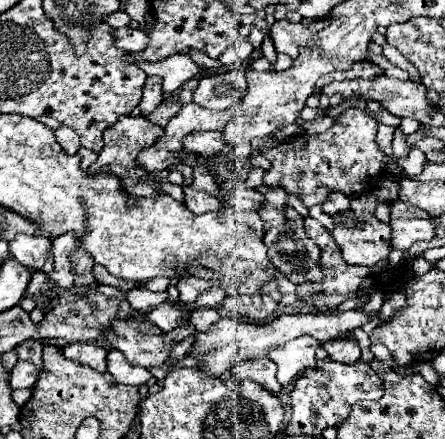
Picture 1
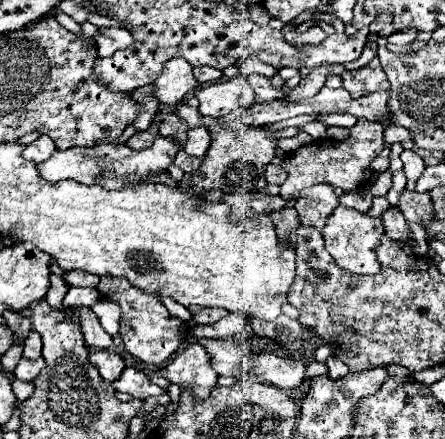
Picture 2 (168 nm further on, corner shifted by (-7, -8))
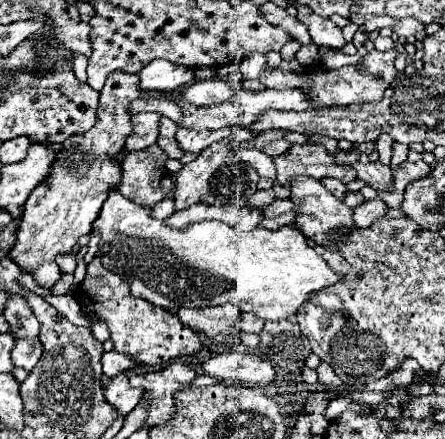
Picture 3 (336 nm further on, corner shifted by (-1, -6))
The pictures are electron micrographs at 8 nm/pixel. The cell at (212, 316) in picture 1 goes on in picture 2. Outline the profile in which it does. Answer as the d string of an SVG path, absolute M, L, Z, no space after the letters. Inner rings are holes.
M207 307L203 308L201 312L193 314L193 324L213 324L224 316L228 315L228 311L219 307Z

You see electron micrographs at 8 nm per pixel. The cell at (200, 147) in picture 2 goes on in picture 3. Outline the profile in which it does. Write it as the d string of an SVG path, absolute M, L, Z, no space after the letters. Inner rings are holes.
M179 128L177 130L177 142L179 148L187 154L199 154L213 142L223 140L225 136L231 136L231 128L221 128L221 130L189 130L189 128Z

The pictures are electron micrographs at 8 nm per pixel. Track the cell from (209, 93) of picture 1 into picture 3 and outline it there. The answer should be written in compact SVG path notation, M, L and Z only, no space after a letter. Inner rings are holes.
M209 78L209 80L193 82L185 90L183 98L193 106L219 106L219 104L227 102L233 94L235 94L235 90L231 88L231 84L227 80Z

